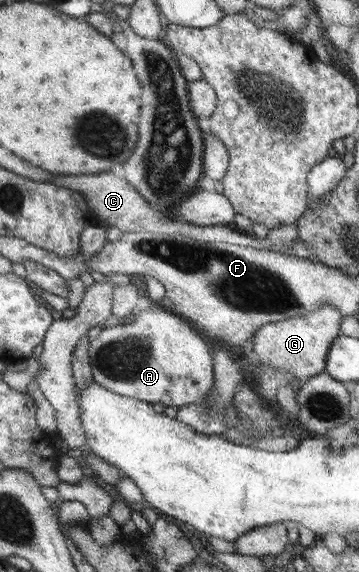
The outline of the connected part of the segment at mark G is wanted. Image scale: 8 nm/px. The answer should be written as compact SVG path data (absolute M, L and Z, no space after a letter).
M320 305L318 309L302 317L290 317L262 325L252 338L252 348L264 365L276 367L286 375L306 380L326 368L328 350L334 338L340 335L342 320L340 311L334 305Z

